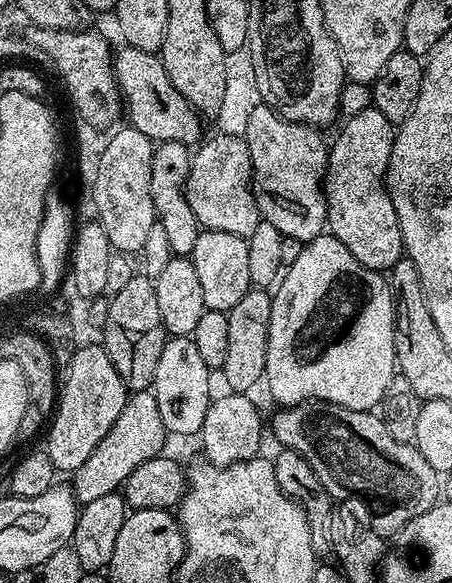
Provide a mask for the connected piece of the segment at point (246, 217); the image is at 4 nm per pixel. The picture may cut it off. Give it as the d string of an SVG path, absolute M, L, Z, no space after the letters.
M216 134L195 147L186 180L186 200L201 227L248 238L262 221L252 195L252 161L243 137Z

